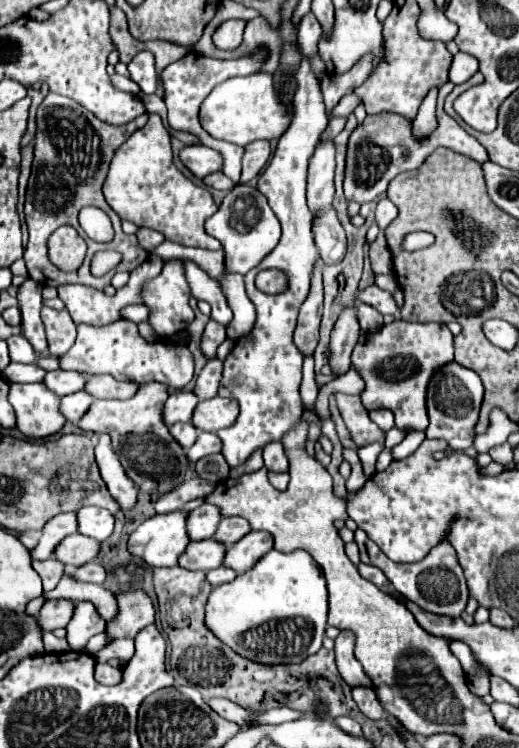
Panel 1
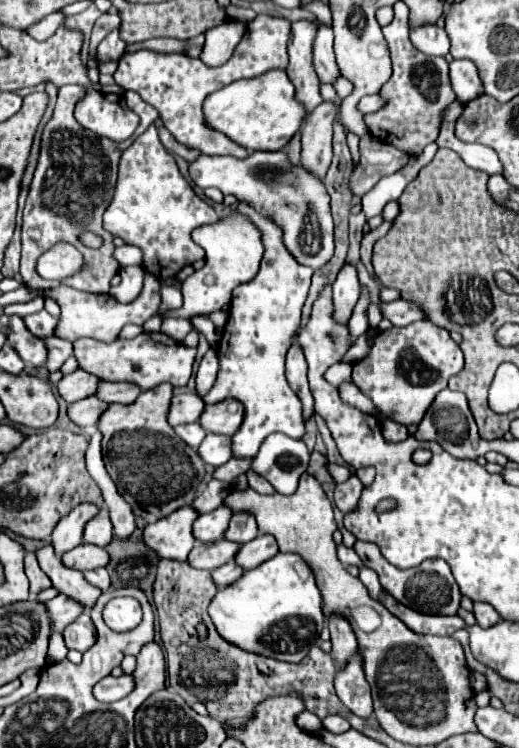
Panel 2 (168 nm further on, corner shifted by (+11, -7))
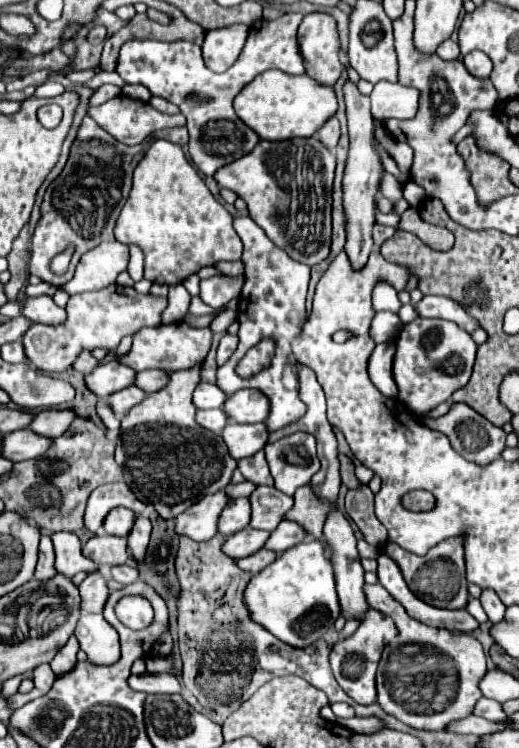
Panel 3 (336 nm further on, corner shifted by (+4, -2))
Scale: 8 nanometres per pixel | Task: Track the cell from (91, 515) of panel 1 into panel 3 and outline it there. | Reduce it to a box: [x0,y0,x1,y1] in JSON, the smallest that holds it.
[104,508,134,536]

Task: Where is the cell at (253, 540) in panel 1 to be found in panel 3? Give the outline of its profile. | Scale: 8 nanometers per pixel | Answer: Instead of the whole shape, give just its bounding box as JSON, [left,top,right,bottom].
[264,520,306,554]

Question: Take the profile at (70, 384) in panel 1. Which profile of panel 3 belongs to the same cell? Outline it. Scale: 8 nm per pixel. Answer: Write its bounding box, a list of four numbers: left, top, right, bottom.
[86,362,136,398]

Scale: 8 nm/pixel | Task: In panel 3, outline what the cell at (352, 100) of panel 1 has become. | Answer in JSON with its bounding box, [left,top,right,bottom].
[370,82,419,122]

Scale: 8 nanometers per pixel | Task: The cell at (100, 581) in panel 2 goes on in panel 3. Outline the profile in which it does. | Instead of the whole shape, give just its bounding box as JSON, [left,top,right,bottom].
[110,564,138,584]

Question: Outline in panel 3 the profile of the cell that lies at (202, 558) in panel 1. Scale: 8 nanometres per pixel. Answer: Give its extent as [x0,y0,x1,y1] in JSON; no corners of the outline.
[222,526,270,560]

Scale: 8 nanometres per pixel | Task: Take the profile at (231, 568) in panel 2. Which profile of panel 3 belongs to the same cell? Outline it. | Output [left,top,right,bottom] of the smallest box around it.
[236,550,276,574]

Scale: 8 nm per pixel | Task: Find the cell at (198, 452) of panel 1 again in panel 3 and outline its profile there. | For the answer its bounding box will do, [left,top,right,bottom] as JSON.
[222,424,268,460]

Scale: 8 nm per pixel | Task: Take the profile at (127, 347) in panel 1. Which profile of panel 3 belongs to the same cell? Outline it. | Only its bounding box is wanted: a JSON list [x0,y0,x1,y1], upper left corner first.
[116,322,212,376]

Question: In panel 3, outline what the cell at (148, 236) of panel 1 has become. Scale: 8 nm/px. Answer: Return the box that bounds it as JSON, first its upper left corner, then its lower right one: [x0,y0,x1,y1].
[62,242,128,296]

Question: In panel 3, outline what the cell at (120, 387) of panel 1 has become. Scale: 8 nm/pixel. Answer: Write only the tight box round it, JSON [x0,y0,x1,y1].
[134,370,168,394]

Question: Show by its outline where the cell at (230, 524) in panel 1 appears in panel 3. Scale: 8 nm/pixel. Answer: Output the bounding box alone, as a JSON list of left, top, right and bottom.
[250,486,292,532]

